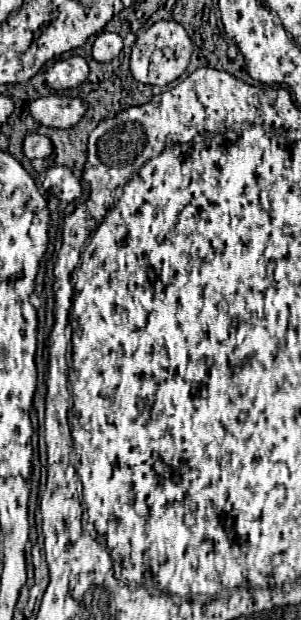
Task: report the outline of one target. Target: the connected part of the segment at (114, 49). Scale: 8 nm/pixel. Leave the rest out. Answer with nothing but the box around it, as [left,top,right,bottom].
[91,33,123,61]

